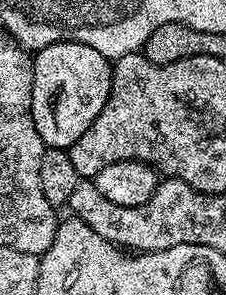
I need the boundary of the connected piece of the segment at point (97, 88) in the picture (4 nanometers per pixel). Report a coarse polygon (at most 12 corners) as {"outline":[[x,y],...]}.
{"outline":[[77,41],[32,57],[32,118],[68,149],[98,119],[113,62]]}

